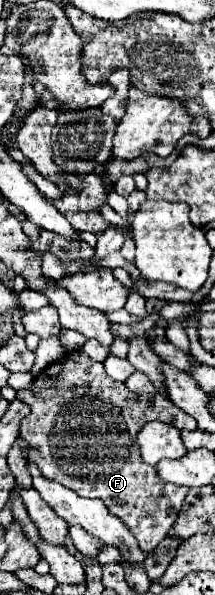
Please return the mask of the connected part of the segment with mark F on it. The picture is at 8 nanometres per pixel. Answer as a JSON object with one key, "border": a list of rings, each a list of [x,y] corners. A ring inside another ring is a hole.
{"border":[[[82,350],[66,352],[64,356],[60,356],[56,364],[46,366],[36,376],[36,380],[32,380],[28,388],[18,390],[18,394],[32,396],[32,412],[24,418],[24,438],[30,442],[30,460],[42,470],[42,476],[60,482],[76,494],[104,500],[110,512],[130,528],[138,546],[146,554],[150,554],[150,550],[154,550],[168,536],[188,494],[188,488],[162,482],[158,478],[158,470],[142,462],[136,434],[144,424],[152,420],[162,420],[178,428],[194,430],[198,428],[194,418],[190,418],[184,410],[180,410],[160,394],[138,396],[130,392],[122,382],[114,382],[106,374],[104,366],[88,358],[88,354],[84,354]]]}

